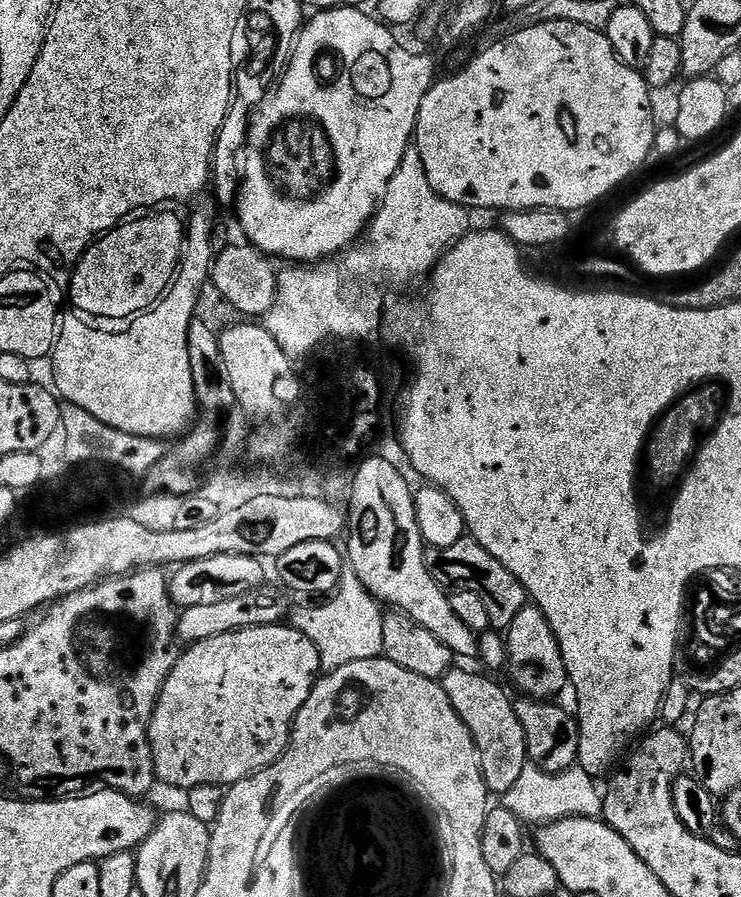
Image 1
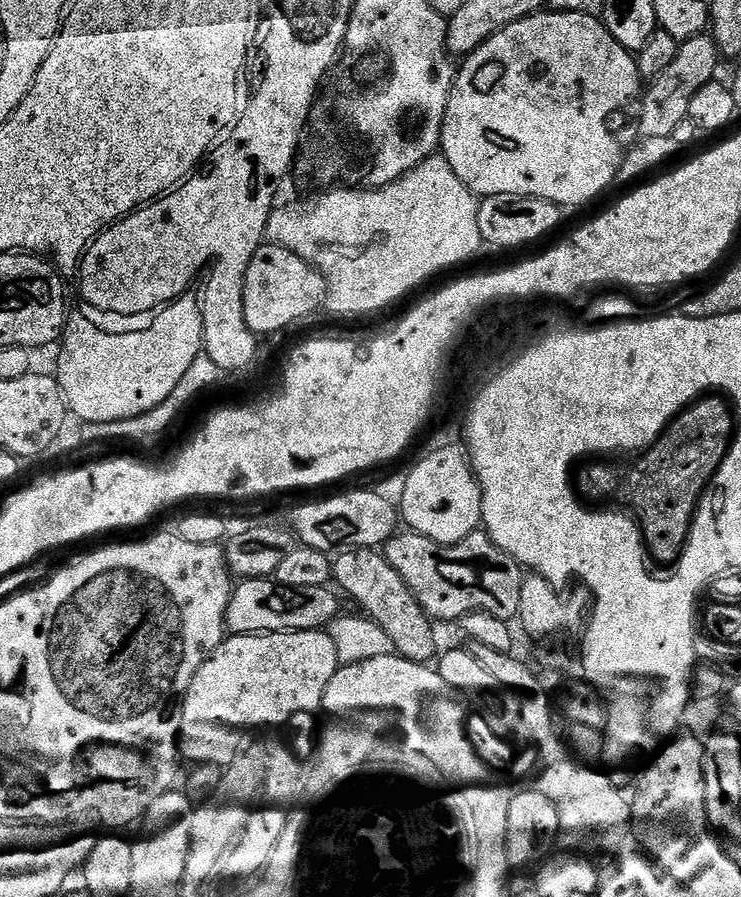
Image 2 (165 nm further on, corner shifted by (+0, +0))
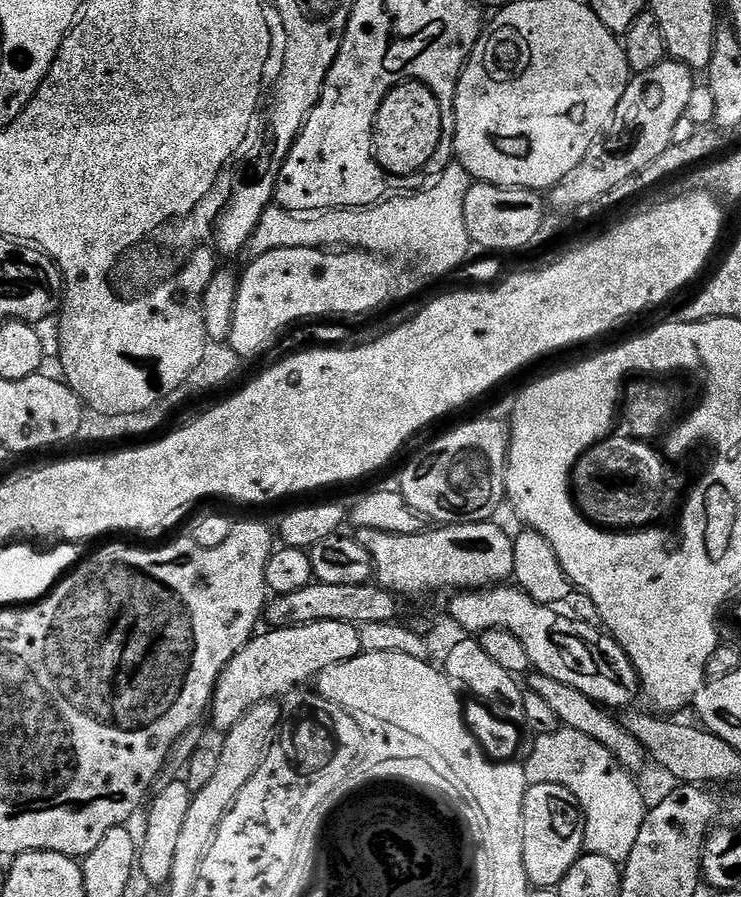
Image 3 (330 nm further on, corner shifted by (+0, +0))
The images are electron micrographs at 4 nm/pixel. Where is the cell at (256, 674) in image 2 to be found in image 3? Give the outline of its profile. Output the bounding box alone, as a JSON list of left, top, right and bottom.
[210,622,361,730]

